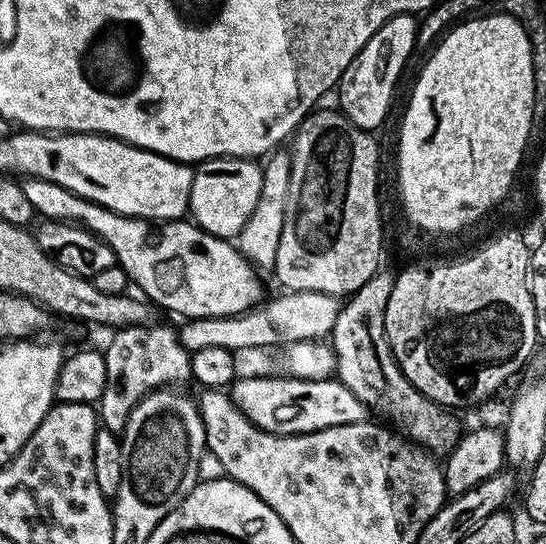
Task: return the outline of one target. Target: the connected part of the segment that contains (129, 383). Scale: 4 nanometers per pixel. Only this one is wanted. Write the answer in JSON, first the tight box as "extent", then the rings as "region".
{"extent":[97,322,191,433],"region":[[[156,322],[149,328],[120,328],[105,347],[105,394],[101,394],[97,405],[97,419],[104,429],[111,433],[122,433],[129,422],[129,414],[150,392],[161,388],[188,383],[191,380],[191,353],[181,346],[179,333],[174,327],[166,328],[162,322]]]}

